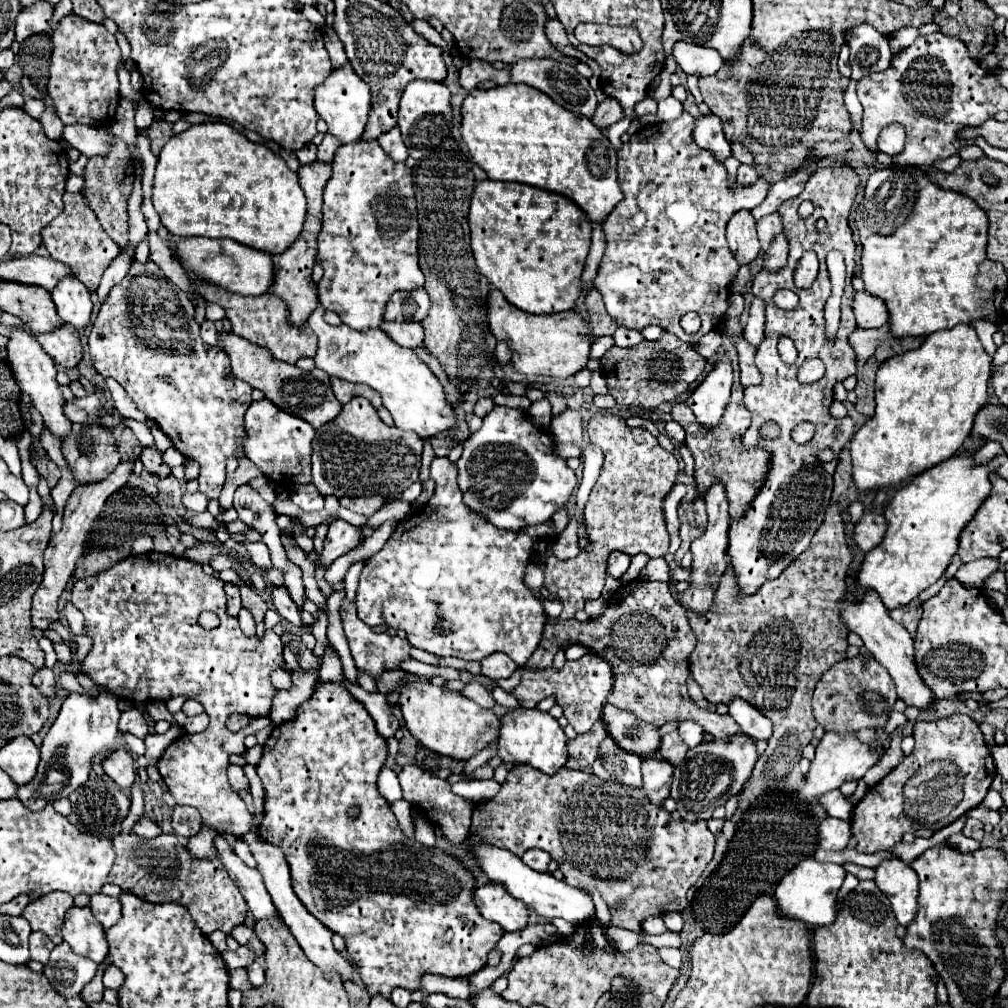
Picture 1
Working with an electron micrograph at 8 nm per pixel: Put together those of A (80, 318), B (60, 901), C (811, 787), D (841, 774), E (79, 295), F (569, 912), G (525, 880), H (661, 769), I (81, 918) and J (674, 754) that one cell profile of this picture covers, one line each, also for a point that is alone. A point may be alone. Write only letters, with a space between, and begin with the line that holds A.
A E
B
C D
F G
H
I
J

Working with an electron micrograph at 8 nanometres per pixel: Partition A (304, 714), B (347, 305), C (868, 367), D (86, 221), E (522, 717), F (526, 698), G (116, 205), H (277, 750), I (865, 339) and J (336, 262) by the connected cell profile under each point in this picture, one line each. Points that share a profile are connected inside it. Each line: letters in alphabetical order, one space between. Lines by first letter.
A H
B J
C I
D
E
F
G

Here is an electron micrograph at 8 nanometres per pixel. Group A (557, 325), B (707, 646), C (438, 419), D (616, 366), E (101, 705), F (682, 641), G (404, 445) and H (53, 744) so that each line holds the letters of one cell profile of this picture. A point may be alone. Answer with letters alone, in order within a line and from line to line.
A
B
C
D
E H
F
G

